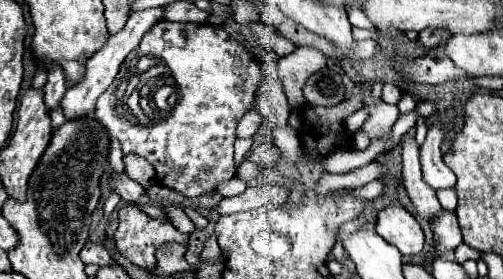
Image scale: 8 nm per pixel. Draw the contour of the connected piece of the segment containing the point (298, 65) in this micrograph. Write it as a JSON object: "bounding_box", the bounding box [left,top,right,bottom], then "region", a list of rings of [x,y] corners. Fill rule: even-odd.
{"bounding_box":[277,46,327,110],"region":[[[297,46],[295,52],[291,52],[289,56],[283,56],[279,60],[277,78],[283,84],[283,92],[285,92],[291,108],[297,110],[297,108],[305,106],[305,98],[301,90],[303,90],[307,78],[325,66],[327,66],[327,58],[323,56],[323,52],[319,52],[317,48],[311,48],[311,46]]]}

